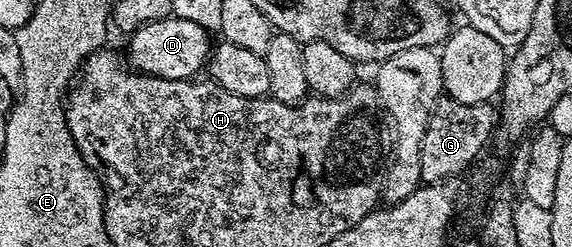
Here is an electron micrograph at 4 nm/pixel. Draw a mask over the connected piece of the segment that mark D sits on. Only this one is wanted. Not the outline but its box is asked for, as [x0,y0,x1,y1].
[127,16,211,80]

